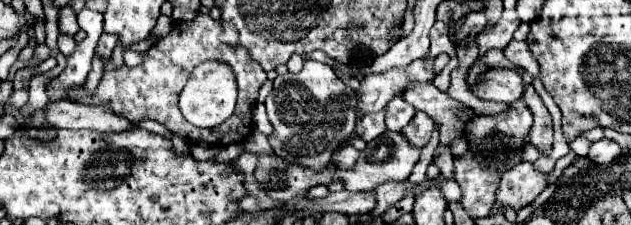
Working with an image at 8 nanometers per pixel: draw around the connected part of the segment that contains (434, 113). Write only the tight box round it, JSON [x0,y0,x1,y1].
[403,84,465,144]

